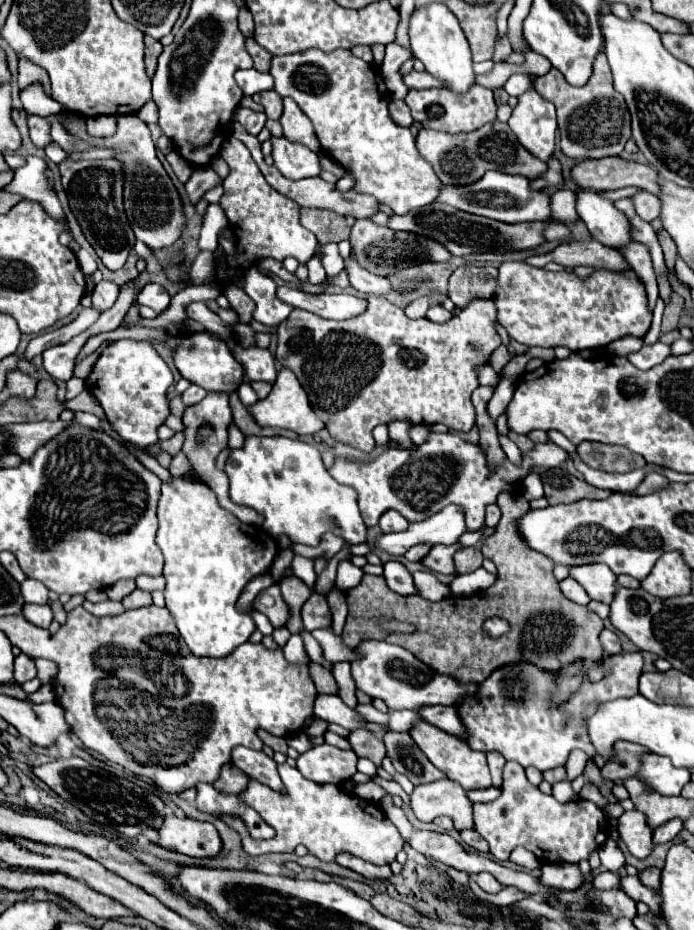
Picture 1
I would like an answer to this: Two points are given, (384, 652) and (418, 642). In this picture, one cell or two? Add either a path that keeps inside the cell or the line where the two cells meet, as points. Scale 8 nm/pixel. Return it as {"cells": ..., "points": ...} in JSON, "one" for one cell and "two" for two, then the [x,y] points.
{"cells":"two","points":[[352,648],[355,648],[366,638],[385,640],[404,647],[417,657],[421,663],[434,669],[441,675],[450,675],[462,684],[479,684]]}

